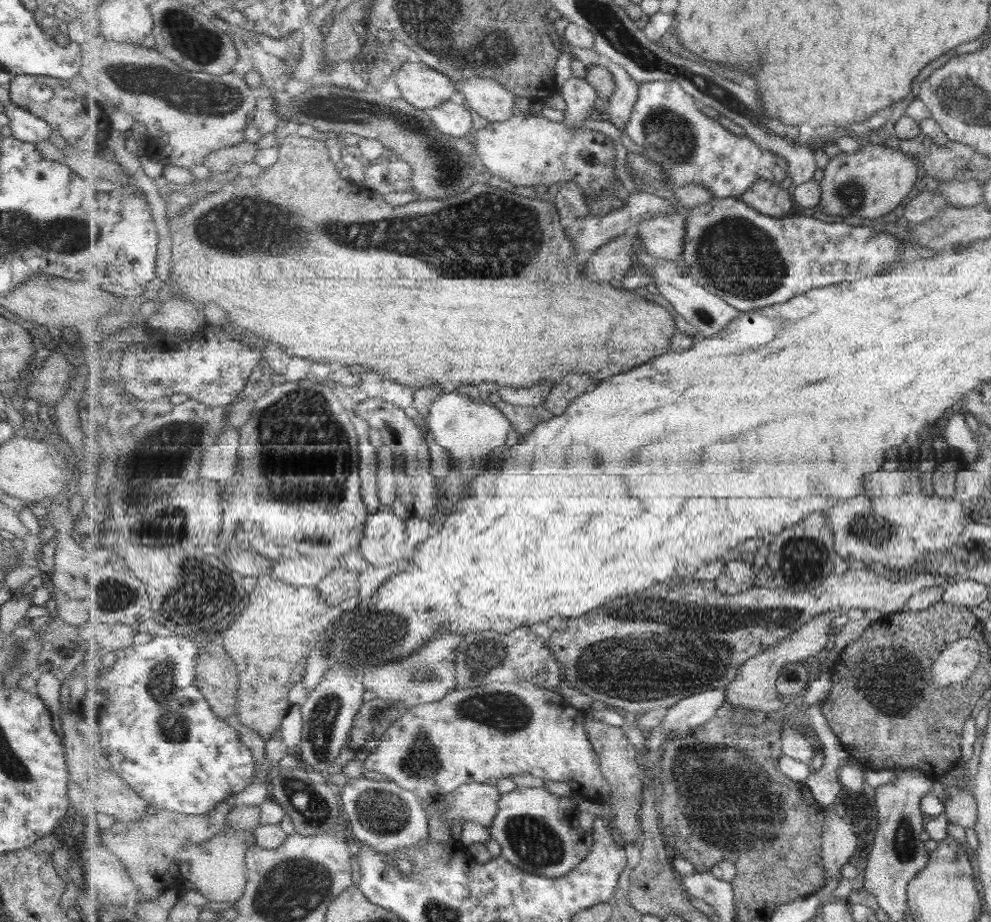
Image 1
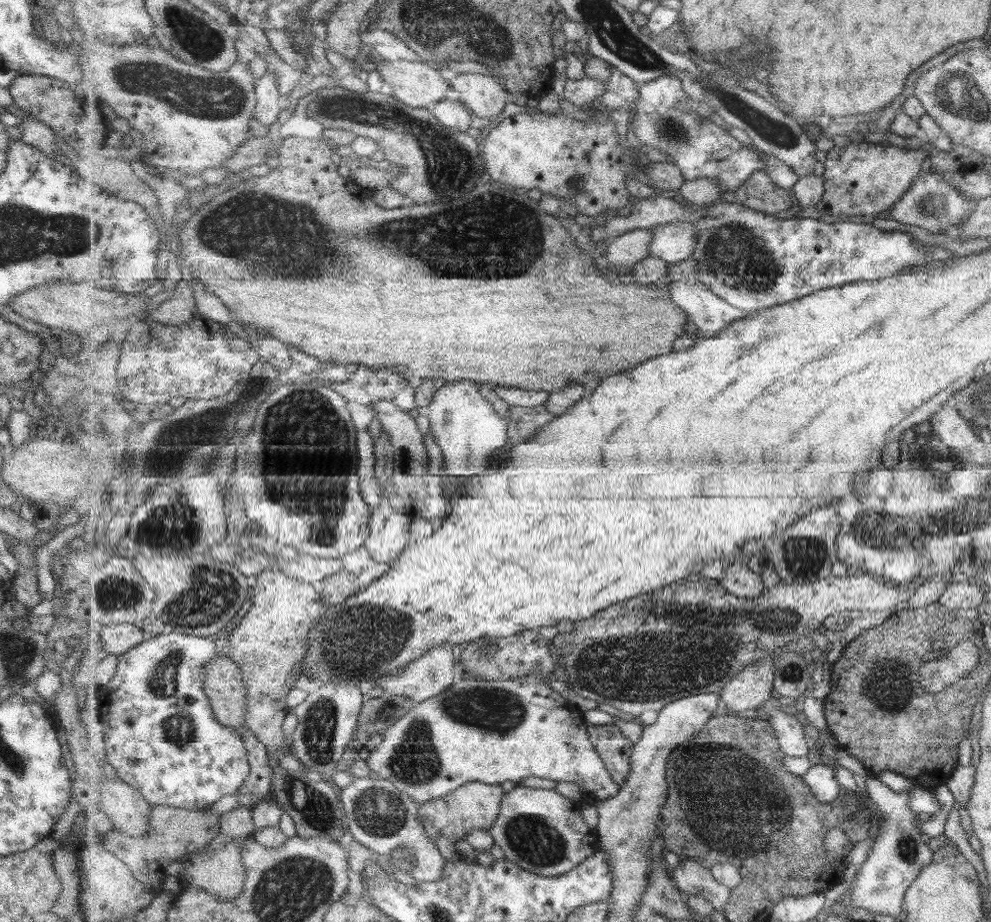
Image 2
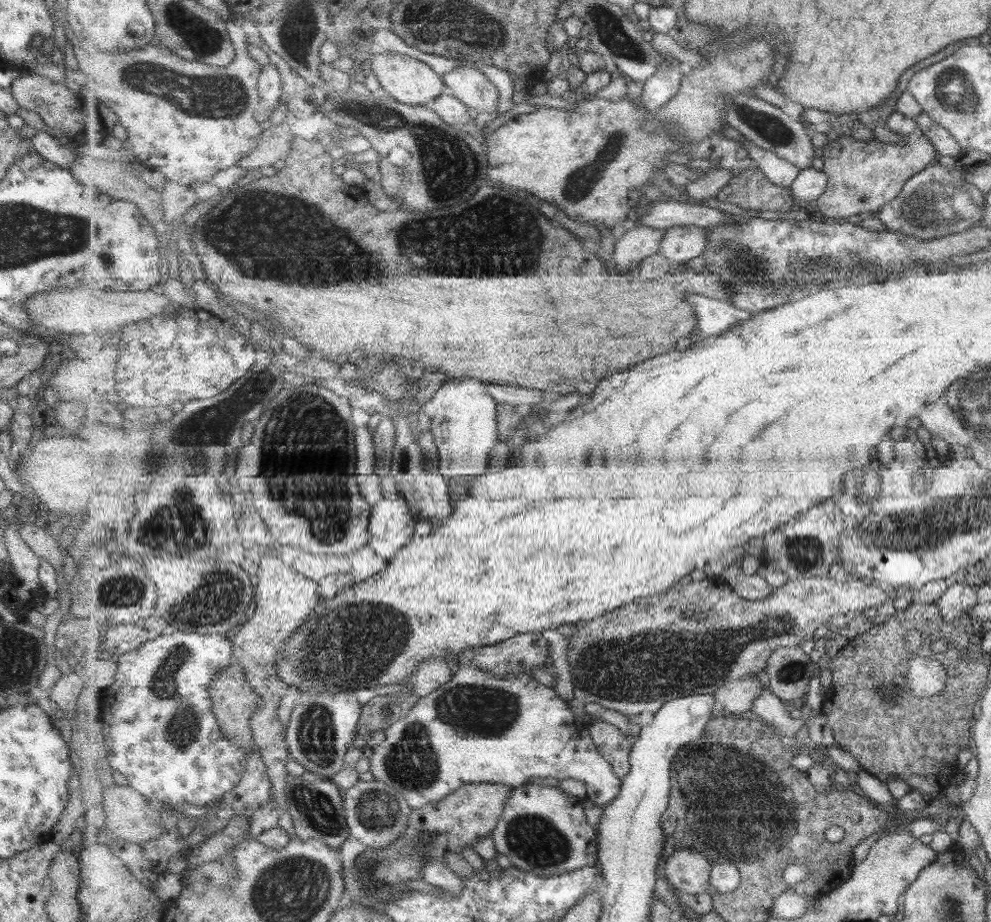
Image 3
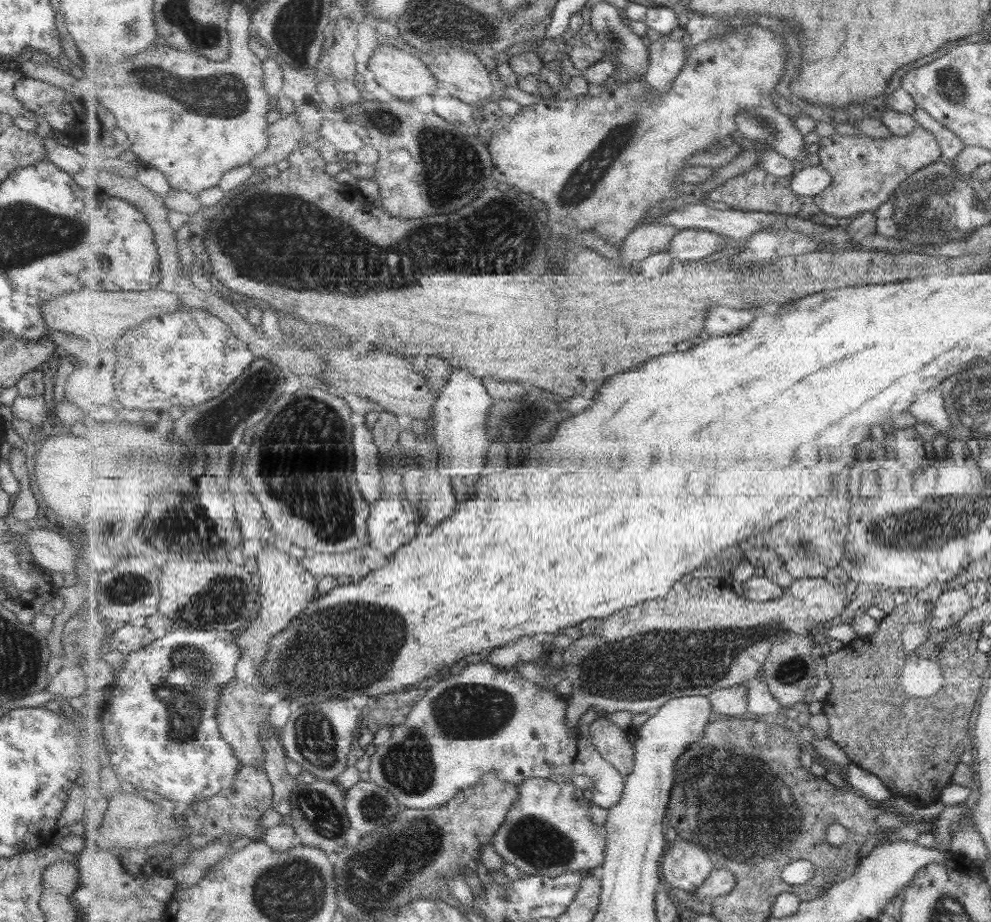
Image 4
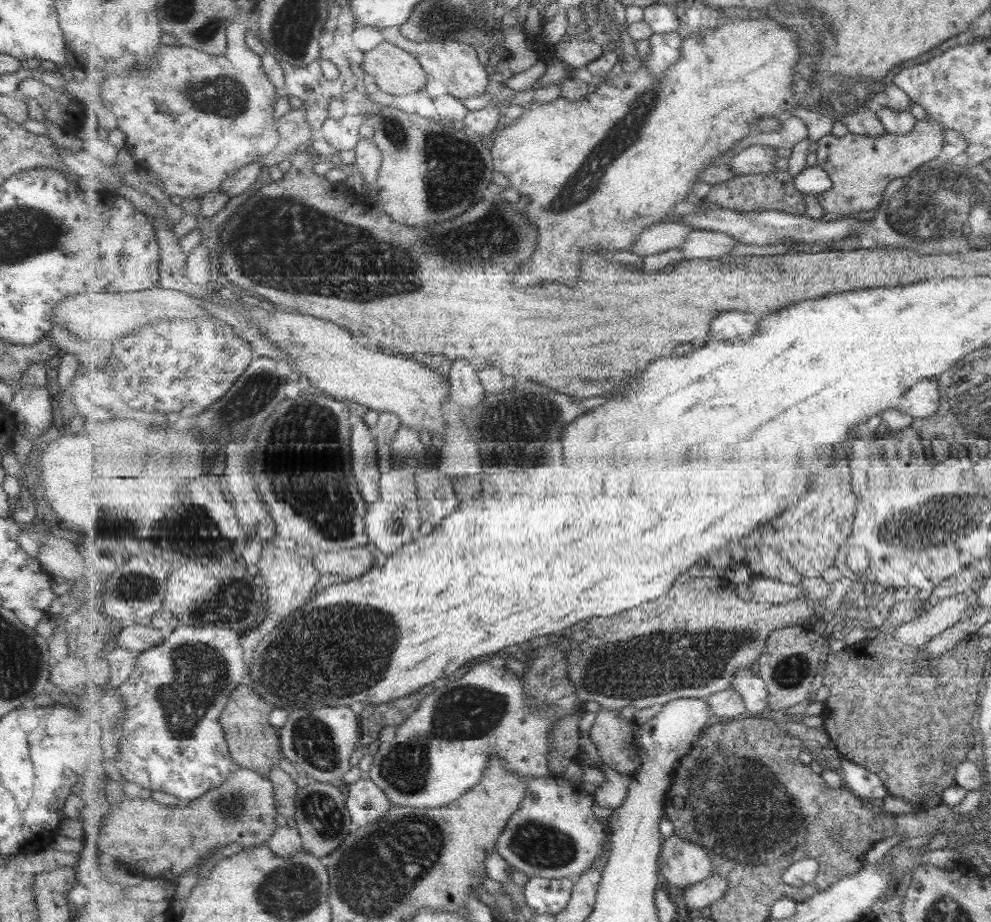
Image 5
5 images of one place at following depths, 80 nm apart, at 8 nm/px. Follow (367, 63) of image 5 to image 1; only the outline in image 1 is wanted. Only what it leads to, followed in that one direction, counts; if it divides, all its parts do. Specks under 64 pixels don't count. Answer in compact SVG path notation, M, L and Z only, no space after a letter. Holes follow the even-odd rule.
M421 60L418 63L409 61L402 64L397 70L386 69L394 79L394 82L400 89L401 96L417 109L433 109L440 104L449 102L449 98L458 92L456 80L448 77L445 73L439 72L437 69L431 68L428 64Z

